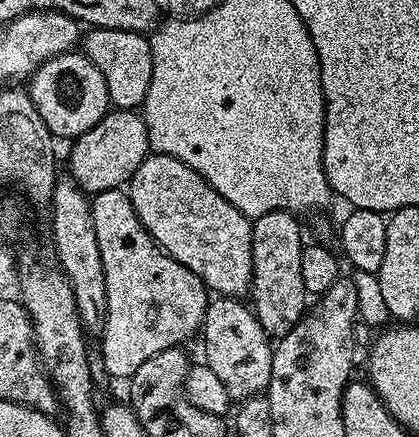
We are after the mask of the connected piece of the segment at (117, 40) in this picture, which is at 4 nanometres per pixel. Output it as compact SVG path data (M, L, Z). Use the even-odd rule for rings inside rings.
M91 27L85 32L84 47L85 43L84 54L92 61L92 65L96 65L96 69L100 69L104 77L104 85L108 85L108 97L111 104L119 111L133 111L141 108L144 97L148 93L148 85L152 85L152 49L149 38L140 31Z

